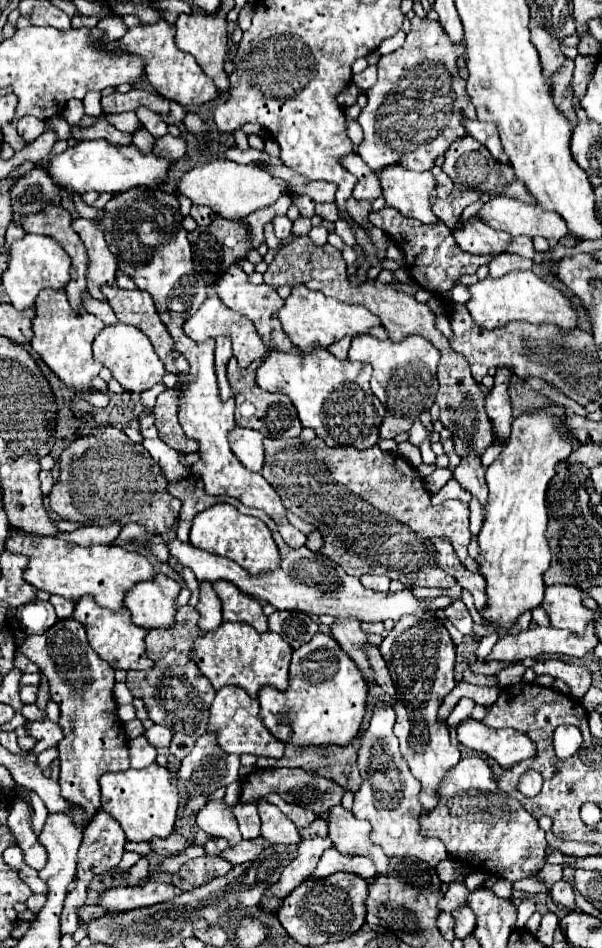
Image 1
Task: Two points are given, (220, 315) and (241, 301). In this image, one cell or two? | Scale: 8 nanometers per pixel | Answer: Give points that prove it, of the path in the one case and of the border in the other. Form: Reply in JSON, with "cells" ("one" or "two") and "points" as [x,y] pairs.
{"cells":"two","points":[[212,293],[218,295],[218,298],[228,308],[238,312],[238,314],[243,314],[254,323],[258,334],[266,345],[267,351]]}

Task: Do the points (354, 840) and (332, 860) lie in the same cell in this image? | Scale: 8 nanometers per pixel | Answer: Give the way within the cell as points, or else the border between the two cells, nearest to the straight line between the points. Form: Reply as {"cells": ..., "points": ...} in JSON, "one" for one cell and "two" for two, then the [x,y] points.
{"cells":"two","points":[[333,847],[346,854],[359,854],[364,857],[370,857],[376,865],[377,874]]}

